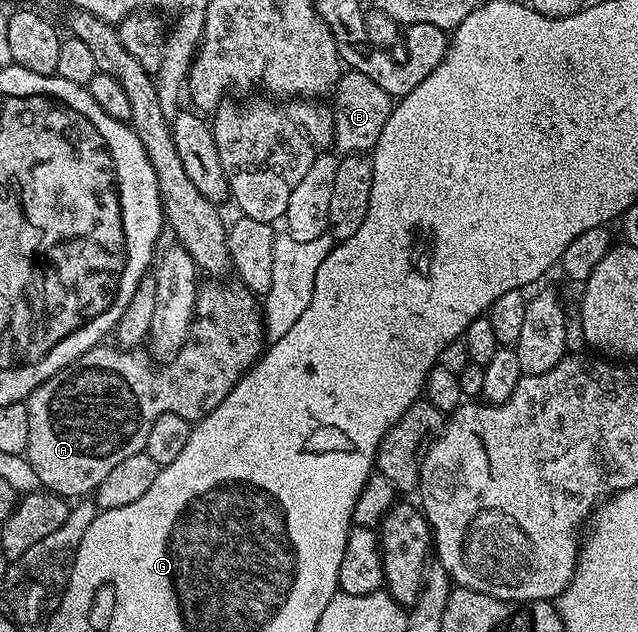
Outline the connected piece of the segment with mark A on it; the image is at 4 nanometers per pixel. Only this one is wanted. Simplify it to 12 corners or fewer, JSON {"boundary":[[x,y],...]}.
{"boundary":[[208,281],[171,361],[101,345],[26,402],[45,491],[88,497],[162,413],[218,409],[262,303]]}

